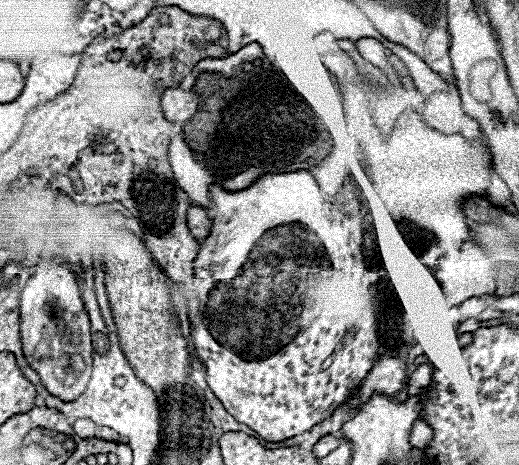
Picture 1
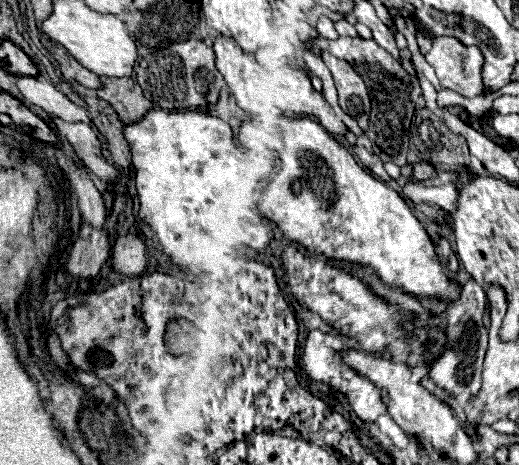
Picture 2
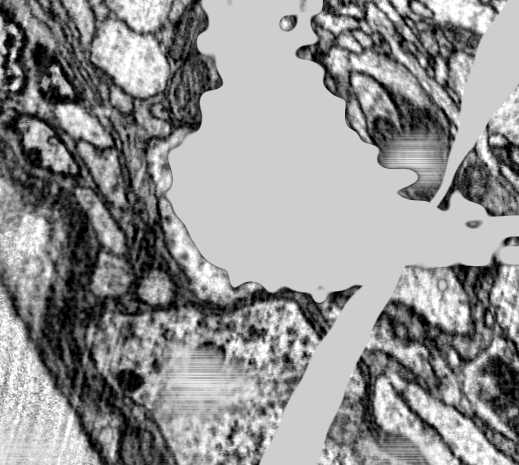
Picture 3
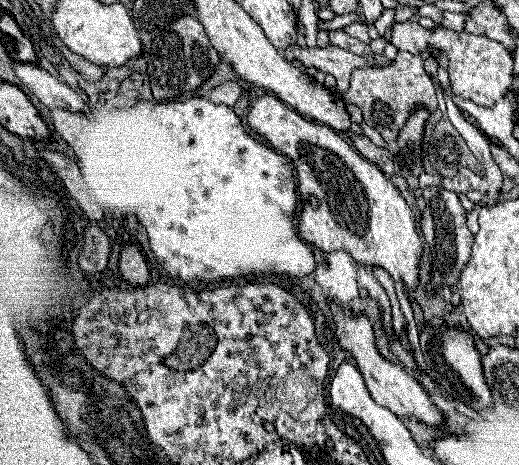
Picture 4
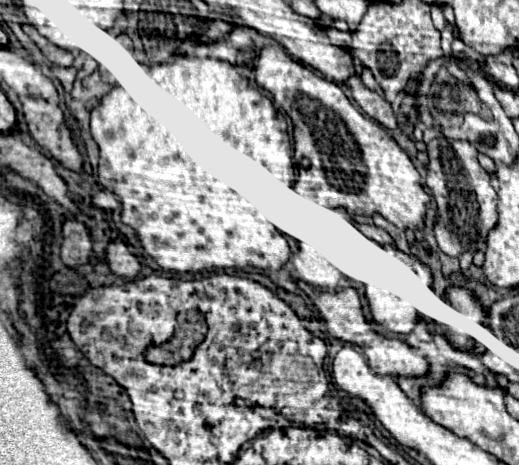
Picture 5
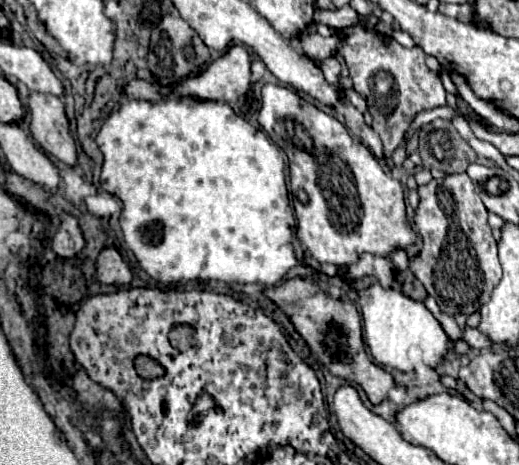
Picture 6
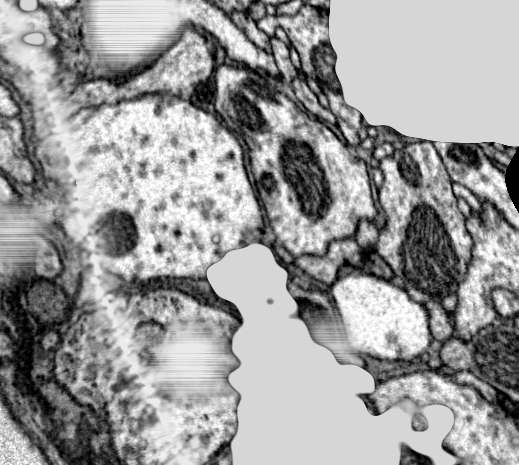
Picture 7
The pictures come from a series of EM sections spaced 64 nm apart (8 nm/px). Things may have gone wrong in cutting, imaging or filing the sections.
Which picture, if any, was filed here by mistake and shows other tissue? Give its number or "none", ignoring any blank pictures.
1

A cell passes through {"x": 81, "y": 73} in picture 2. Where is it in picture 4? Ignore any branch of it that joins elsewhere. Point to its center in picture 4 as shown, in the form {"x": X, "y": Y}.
{"x": 92, "y": 72}

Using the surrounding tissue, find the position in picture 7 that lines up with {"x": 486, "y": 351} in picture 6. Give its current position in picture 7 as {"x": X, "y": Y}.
{"x": 462, "y": 328}

